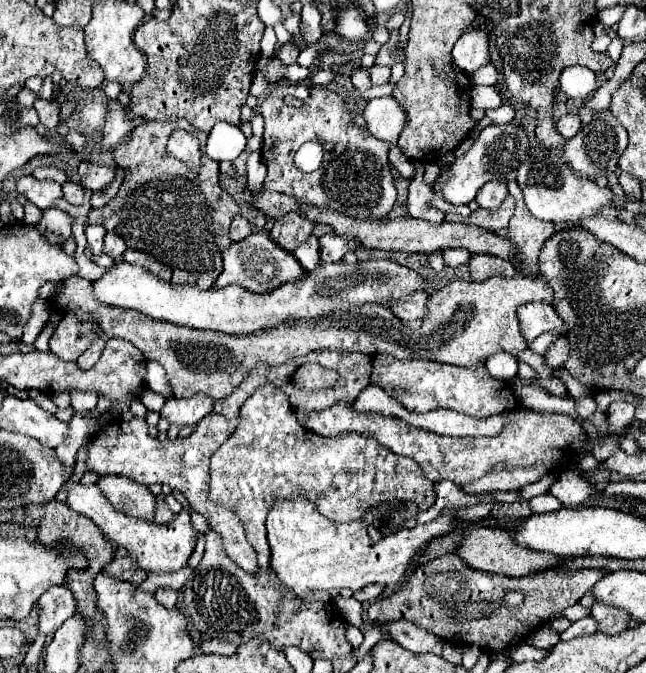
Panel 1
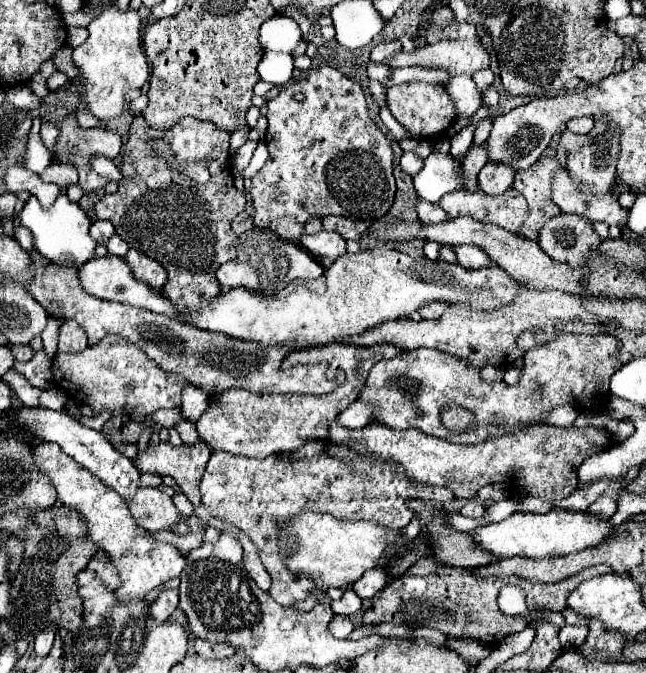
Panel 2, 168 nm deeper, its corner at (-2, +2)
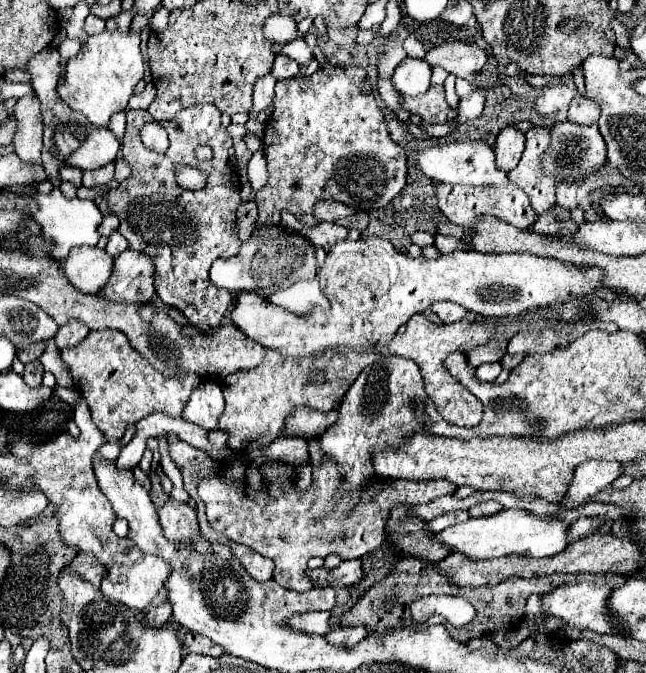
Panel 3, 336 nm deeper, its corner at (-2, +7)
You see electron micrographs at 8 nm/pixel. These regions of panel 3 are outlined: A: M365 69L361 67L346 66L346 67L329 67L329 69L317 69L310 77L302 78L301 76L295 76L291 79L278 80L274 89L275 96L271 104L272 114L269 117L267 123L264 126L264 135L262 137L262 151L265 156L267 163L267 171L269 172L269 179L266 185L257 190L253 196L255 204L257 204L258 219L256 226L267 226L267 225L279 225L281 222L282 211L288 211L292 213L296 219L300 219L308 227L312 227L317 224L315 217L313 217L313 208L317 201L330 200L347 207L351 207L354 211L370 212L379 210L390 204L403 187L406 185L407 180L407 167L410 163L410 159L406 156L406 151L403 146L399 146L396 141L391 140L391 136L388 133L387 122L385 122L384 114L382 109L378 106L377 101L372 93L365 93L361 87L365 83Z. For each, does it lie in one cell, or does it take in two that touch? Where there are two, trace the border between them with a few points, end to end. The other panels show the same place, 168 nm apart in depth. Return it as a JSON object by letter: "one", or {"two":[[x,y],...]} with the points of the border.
{"A":"one"}

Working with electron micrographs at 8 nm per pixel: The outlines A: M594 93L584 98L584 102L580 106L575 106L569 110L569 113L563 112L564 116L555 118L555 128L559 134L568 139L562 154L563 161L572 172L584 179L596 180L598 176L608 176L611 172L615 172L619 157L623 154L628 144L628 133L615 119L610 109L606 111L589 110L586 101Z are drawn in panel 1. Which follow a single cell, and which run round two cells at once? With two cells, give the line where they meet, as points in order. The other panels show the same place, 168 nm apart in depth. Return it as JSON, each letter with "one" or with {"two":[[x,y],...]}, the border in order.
{"A":{"two":[[569,113],[574,113],[579,118],[579,126],[576,133],[568,139]]}}

